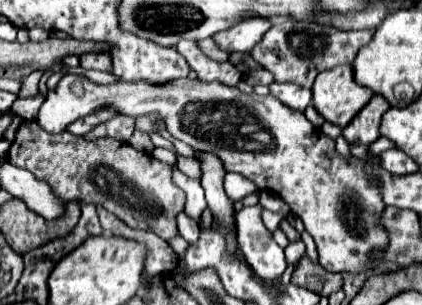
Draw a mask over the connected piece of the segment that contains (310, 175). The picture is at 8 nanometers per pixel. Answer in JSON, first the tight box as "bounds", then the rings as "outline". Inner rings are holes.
{"bounds":[37,74,385,274],"outline":[[[67,74],[55,90],[47,92],[37,122],[43,130],[59,134],[71,122],[91,114],[99,106],[115,106],[121,114],[133,118],[159,114],[167,122],[169,134],[177,140],[183,140],[195,150],[217,154],[225,162],[227,172],[249,178],[261,190],[277,192],[291,206],[293,214],[303,220],[305,230],[317,244],[319,262],[329,272],[347,270],[360,274],[375,261],[367,254],[373,248],[385,246],[385,230],[377,226],[377,216],[381,216],[385,204],[377,188],[363,176],[363,160],[339,156],[335,142],[321,130],[315,130],[303,112],[289,110],[271,94],[245,94],[221,82],[189,78],[165,84],[139,80],[101,86],[85,76]],[[361,232],[369,248],[361,248]]]}

